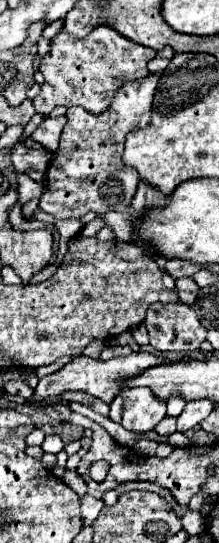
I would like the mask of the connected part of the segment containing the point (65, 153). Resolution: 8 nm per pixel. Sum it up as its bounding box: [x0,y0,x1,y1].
[40,76,158,218]

